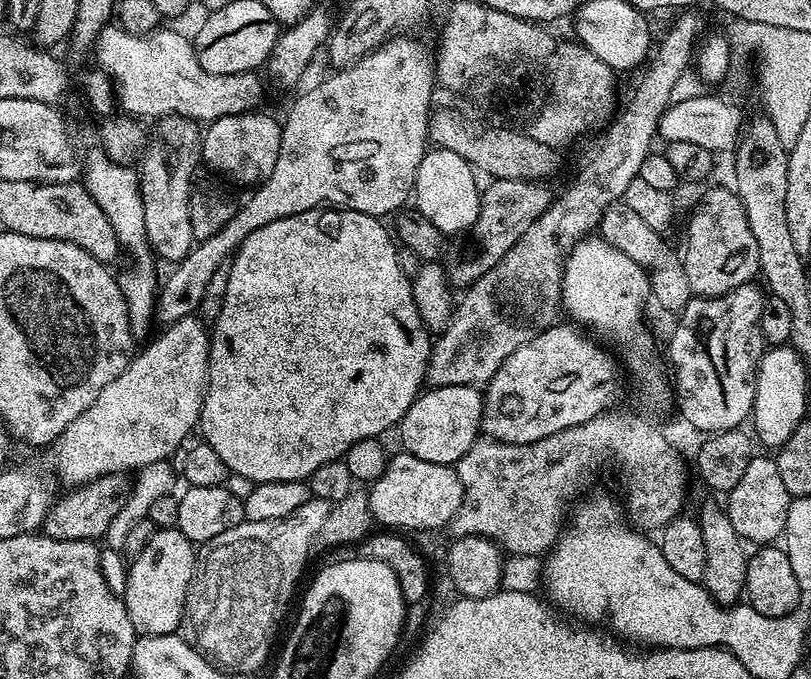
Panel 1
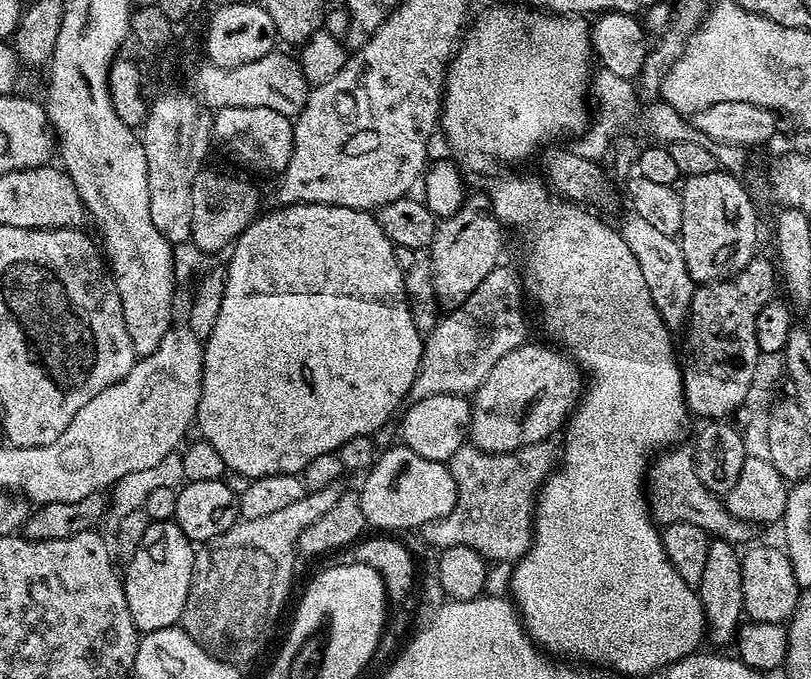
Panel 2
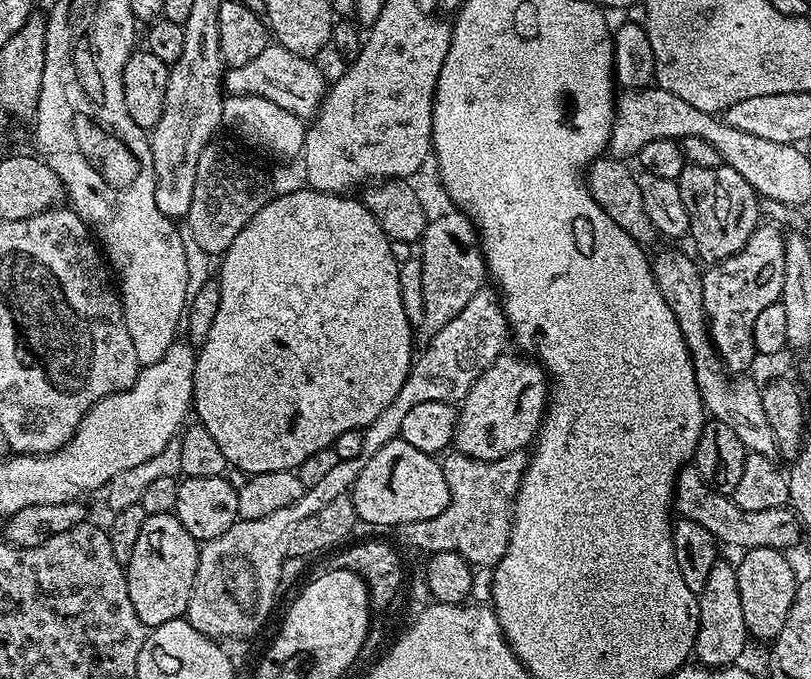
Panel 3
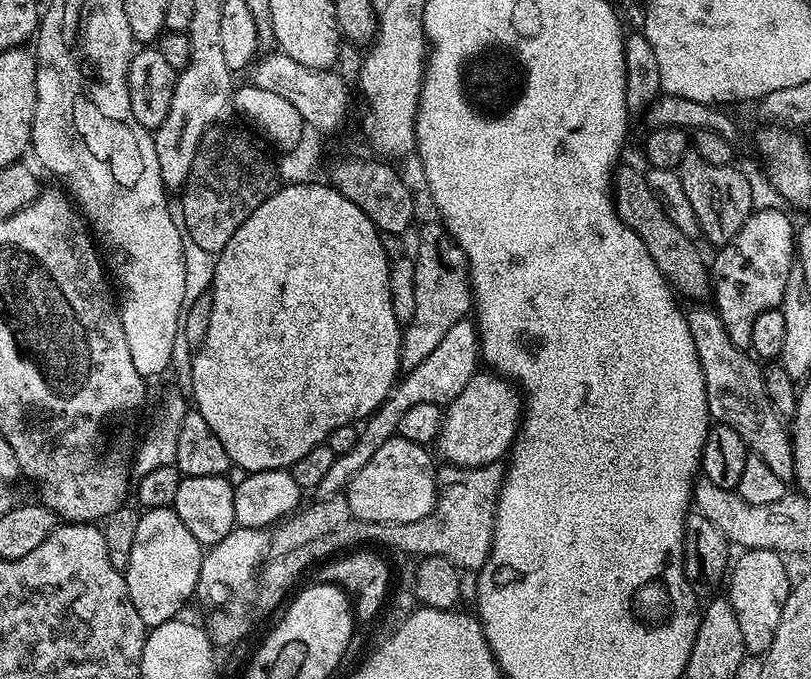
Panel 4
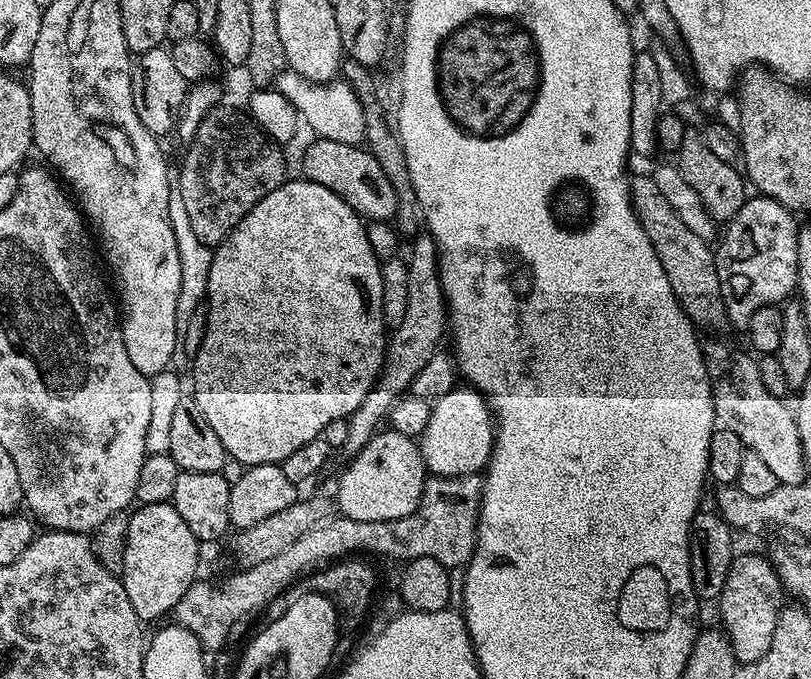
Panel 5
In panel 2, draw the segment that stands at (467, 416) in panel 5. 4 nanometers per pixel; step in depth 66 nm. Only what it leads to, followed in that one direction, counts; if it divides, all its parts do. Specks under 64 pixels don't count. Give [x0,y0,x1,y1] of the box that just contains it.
[468,342,586,454]

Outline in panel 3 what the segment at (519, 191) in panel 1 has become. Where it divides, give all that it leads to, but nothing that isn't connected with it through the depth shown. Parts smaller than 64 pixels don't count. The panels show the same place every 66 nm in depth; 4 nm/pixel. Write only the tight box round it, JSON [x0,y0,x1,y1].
[418,211,489,342]

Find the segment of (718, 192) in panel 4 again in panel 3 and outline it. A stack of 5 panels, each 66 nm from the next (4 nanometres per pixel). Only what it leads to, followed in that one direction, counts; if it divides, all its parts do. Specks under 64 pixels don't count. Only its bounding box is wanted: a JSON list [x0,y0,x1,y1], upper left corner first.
[678,162,762,266]

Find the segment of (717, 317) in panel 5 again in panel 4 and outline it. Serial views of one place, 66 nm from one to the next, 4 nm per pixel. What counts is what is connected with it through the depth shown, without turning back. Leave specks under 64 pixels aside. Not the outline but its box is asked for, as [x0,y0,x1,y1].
[612,164,710,301]

